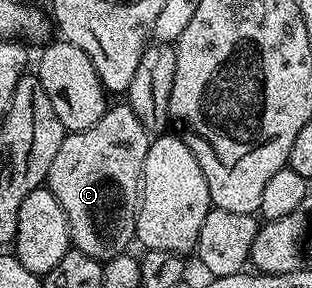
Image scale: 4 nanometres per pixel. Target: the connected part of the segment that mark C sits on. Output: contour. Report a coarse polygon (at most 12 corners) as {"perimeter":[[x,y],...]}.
{"perimeter":[[130,105],[64,134],[46,186],[72,248],[135,239],[152,136]]}

